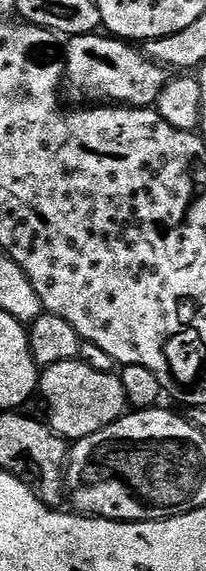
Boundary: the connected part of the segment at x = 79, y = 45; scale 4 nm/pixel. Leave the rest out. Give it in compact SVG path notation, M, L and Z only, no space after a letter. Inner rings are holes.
M92 34L90 36L72 36L65 44L65 75L62 91L75 106L103 106L114 102L128 108L149 108L158 105L161 90L169 79L168 69L147 57L146 51L139 52L134 43L118 39L110 34Z

